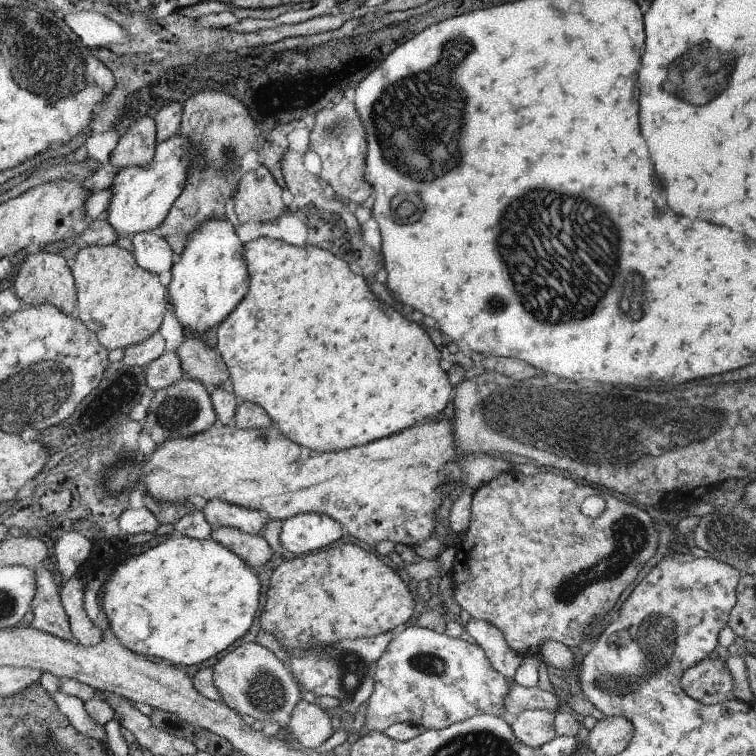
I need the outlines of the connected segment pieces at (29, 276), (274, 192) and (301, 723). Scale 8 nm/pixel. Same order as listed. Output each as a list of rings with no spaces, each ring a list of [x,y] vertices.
[[[31,248],[29,254],[25,256],[25,262],[19,266],[13,288],[15,288],[15,300],[23,302],[27,308],[29,306],[41,306],[41,304],[51,304],[57,310],[65,312],[67,316],[75,314],[75,300],[77,300],[75,280],[73,280],[71,270],[67,268],[65,260],[59,254],[49,254],[47,250]]]
[[[259,164],[259,168],[245,172],[237,190],[231,196],[233,212],[239,218],[239,224],[247,222],[273,222],[277,216],[285,214],[287,208],[281,202],[281,190],[273,180],[271,172]]]
[[[303,700],[295,706],[287,728],[291,740],[305,750],[315,750],[333,736],[329,712],[319,710],[315,704],[307,704]]]

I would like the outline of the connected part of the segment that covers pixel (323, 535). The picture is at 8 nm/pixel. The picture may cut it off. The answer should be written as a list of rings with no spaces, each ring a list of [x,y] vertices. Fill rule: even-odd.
[[[297,514],[281,522],[279,540],[285,554],[303,556],[305,552],[325,548],[341,536],[343,528],[329,516],[321,514]]]

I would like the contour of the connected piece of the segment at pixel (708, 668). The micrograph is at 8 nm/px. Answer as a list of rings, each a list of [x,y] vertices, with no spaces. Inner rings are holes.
[[[709,656],[699,664],[687,668],[679,678],[679,688],[695,702],[715,706],[721,702],[735,700],[731,696],[731,676],[723,666],[725,660]]]

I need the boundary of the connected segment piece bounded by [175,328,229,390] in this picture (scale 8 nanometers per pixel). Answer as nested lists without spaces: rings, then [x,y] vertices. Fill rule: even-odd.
[[[183,328],[181,344],[177,346],[175,354],[181,360],[183,376],[187,376],[189,380],[201,382],[207,390],[229,386],[229,372],[225,362],[221,360],[221,354],[217,352],[217,348],[207,348],[201,340],[201,334]]]

